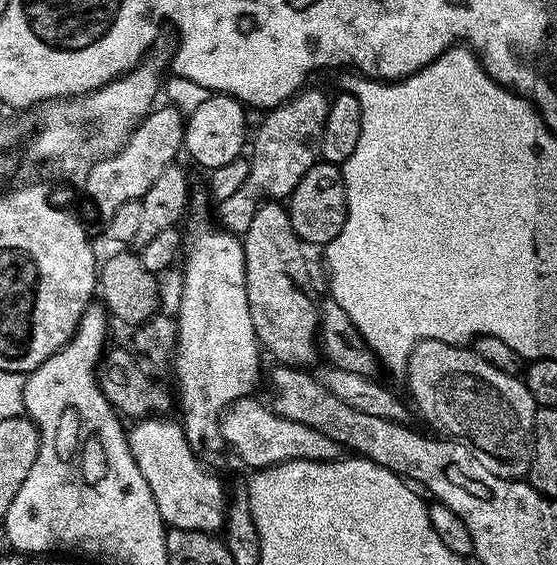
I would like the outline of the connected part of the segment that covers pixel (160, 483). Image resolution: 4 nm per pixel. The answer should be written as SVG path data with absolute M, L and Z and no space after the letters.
M151 415L129 430L132 459L136 459L136 467L140 467L140 475L148 482L152 499L156 499L156 507L160 507L162 520L169 528L213 534L226 524L227 490L222 490L221 479L192 451L181 424L177 420L166 420L170 419Z

